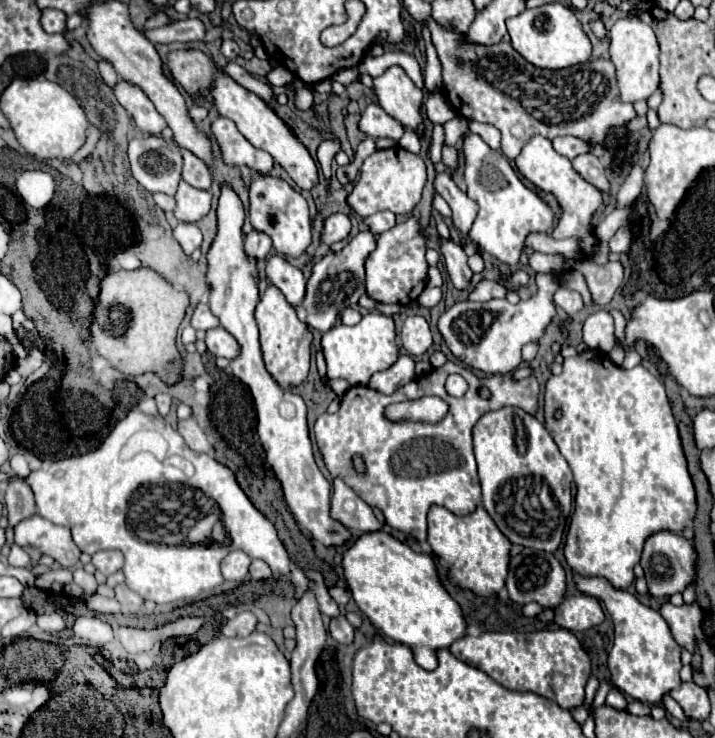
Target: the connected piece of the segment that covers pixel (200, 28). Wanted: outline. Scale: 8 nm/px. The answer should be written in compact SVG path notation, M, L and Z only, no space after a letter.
M188 16L184 20L168 24L164 28L144 32L144 36L154 44L156 42L162 42L162 44L166 44L166 42L194 42L194 40L204 40L206 26L196 16Z

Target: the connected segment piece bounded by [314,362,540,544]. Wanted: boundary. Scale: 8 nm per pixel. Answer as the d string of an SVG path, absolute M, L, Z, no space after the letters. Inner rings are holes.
M446 362L444 366L414 378L390 396L384 396L368 386L352 386L336 414L322 414L314 424L314 436L318 450L324 456L326 468L332 476L342 478L364 502L382 510L388 526L412 534L420 544L426 542L426 514L430 506L444 506L456 516L468 516L482 504L480 480L476 474L472 428L492 410L504 406L518 406L536 414L540 384L536 376L514 380L510 374L492 374L478 378L466 366ZM450 374L460 374L468 382L468 392L462 398L450 398L444 390L444 382ZM480 388L490 390L490 398L480 396ZM406 394L432 394L448 402L448 414L438 424L402 422L386 418L386 406L406 402ZM362 454L366 462L366 474L354 474L352 456ZM440 466L458 466L442 468Z

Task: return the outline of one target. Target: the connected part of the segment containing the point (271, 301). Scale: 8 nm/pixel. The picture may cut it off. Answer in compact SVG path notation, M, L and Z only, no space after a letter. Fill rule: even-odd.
M270 286L256 306L256 322L260 328L260 346L264 354L264 364L270 376L280 382L284 388L300 386L310 370L310 346L312 346L312 332L310 328L298 320L294 308L286 302L278 288Z

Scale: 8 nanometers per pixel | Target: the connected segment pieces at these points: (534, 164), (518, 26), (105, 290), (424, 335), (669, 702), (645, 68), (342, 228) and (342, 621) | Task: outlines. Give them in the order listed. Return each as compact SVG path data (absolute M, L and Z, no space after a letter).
M534 136L518 154L516 158L516 168L520 174L532 182L536 188L554 194L554 198L560 204L560 218L556 226L552 228L552 238L576 238L578 240L578 256L592 258L598 252L598 238L592 232L592 216L602 204L602 192L596 190L592 184L588 184L570 164L568 158L560 156L548 138Z
M554 2L554 4L542 4L532 10L524 10L522 14L508 18L506 28L514 50L534 66L540 66L546 70L562 70L574 64L588 62L592 54L592 44L586 32L582 30L582 24L578 22L574 10L566 8L564 4Z
M150 268L110 270L100 282L98 302L92 310L92 346L122 374L156 372L166 384L174 384L182 366L174 340L188 304L184 290L174 288Z
M408 316L400 330L400 342L410 356L424 354L432 346L428 322L422 316Z
M665 695L662 700L662 704L666 711L669 712L673 717L678 718L682 721L688 721L689 719L685 716L680 705L669 695Z
M620 18L610 28L610 60L616 66L616 80L622 102L648 100L658 88L658 42L652 28L640 20Z
M332 214L324 220L320 230L320 242L332 246L334 242L340 242L350 232L350 218L346 214Z
M336 616L330 620L330 634L334 640L338 640L340 644L350 644L354 640L354 628L352 624L346 620L346 616Z

